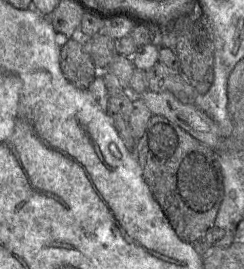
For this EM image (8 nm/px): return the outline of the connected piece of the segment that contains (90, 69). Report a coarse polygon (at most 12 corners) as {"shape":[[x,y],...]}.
{"shape":[[80,36],[62,39],[60,68],[87,90],[99,73]]}

